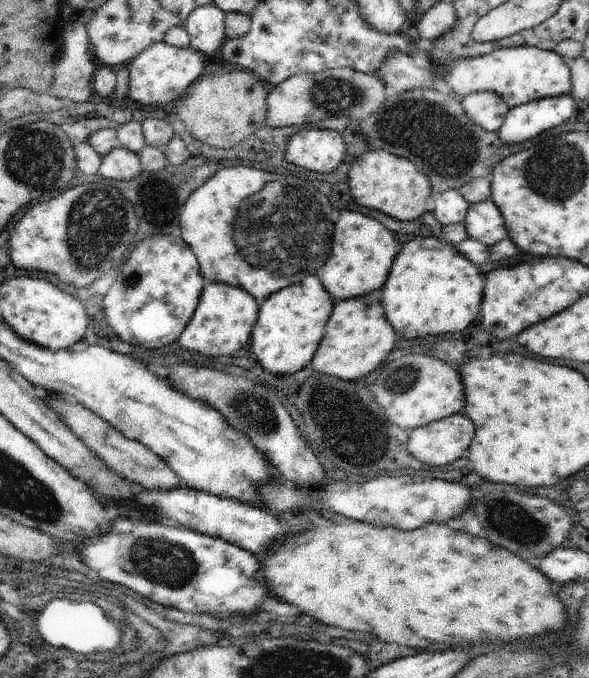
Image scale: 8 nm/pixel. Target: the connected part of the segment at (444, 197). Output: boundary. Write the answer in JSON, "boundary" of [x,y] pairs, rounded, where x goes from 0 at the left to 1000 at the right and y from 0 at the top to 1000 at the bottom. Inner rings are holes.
{"boundary":[[[778,277],[750,282],[732,294],[730,308],[750,332],[784,329],[798,302]]]}

